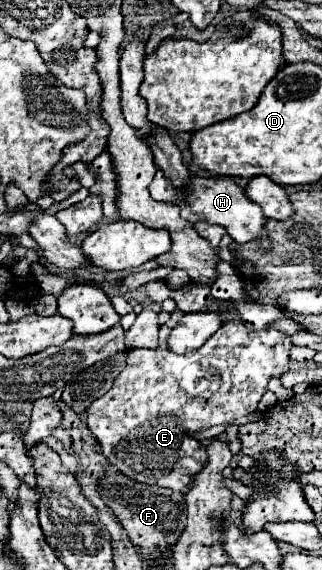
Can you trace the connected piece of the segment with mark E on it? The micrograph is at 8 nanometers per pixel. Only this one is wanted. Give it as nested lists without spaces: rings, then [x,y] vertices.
[[[235,316],[229,318],[199,350],[189,354],[173,354],[169,348],[159,346],[157,350],[131,348],[125,356],[125,370],[113,382],[113,388],[97,398],[87,408],[87,426],[101,444],[101,452],[109,464],[117,466],[121,474],[141,482],[187,492],[193,474],[197,474],[207,460],[205,448],[193,440],[187,432],[211,428],[217,424],[229,424],[241,416],[257,410],[261,396],[267,390],[271,376],[281,376],[289,370],[291,338],[279,330],[247,330],[245,324]]]

